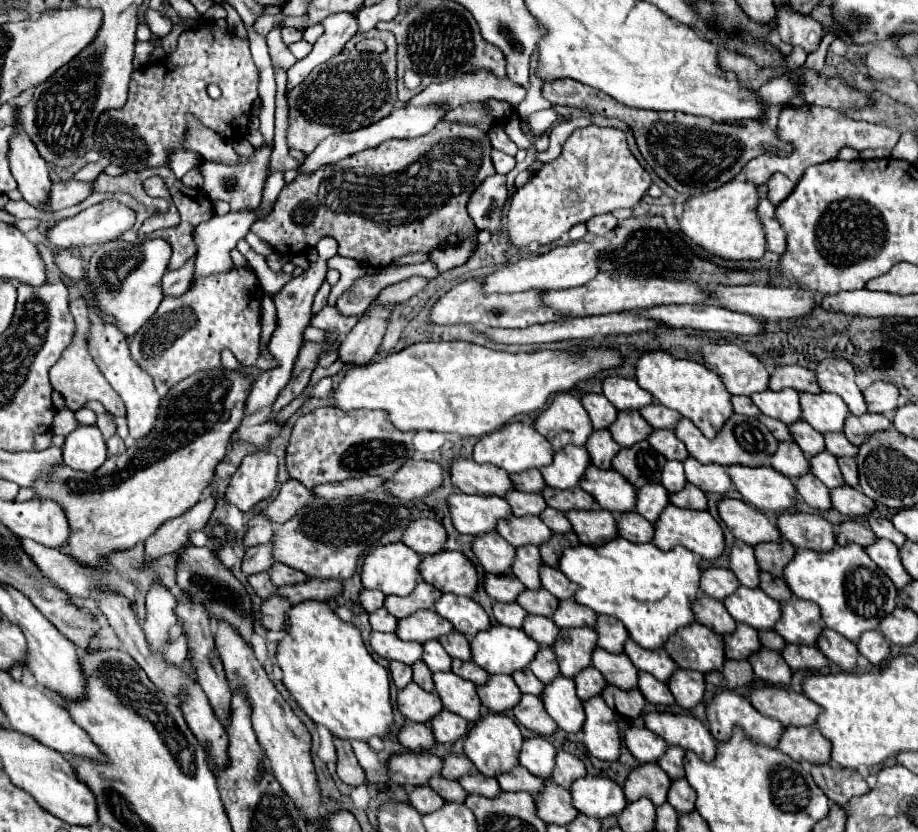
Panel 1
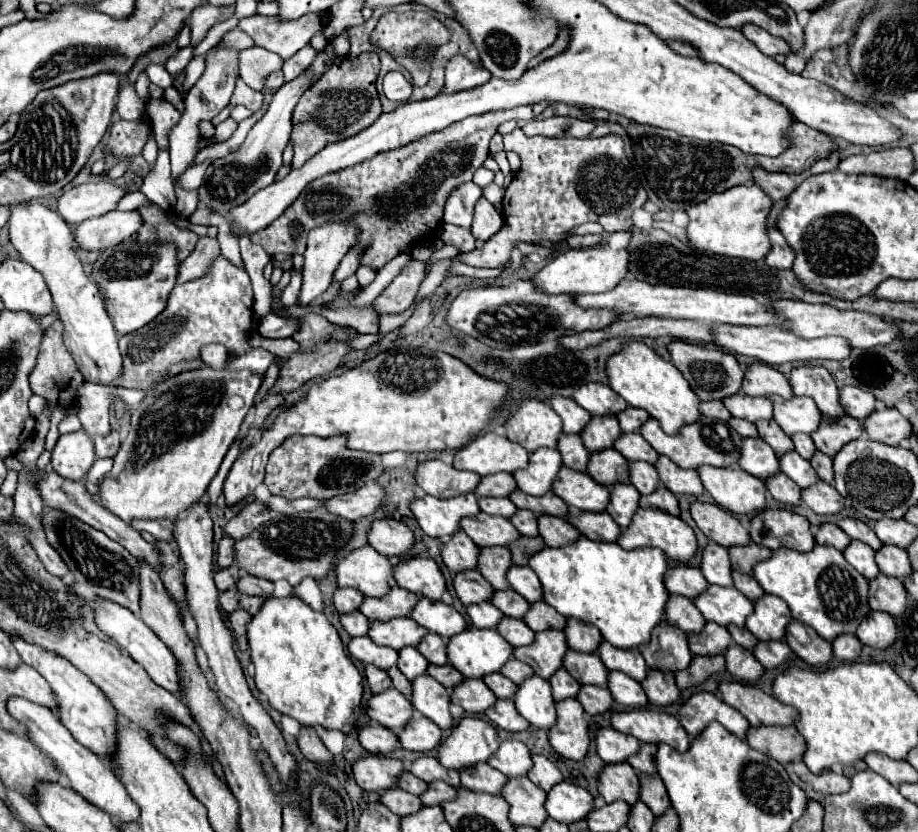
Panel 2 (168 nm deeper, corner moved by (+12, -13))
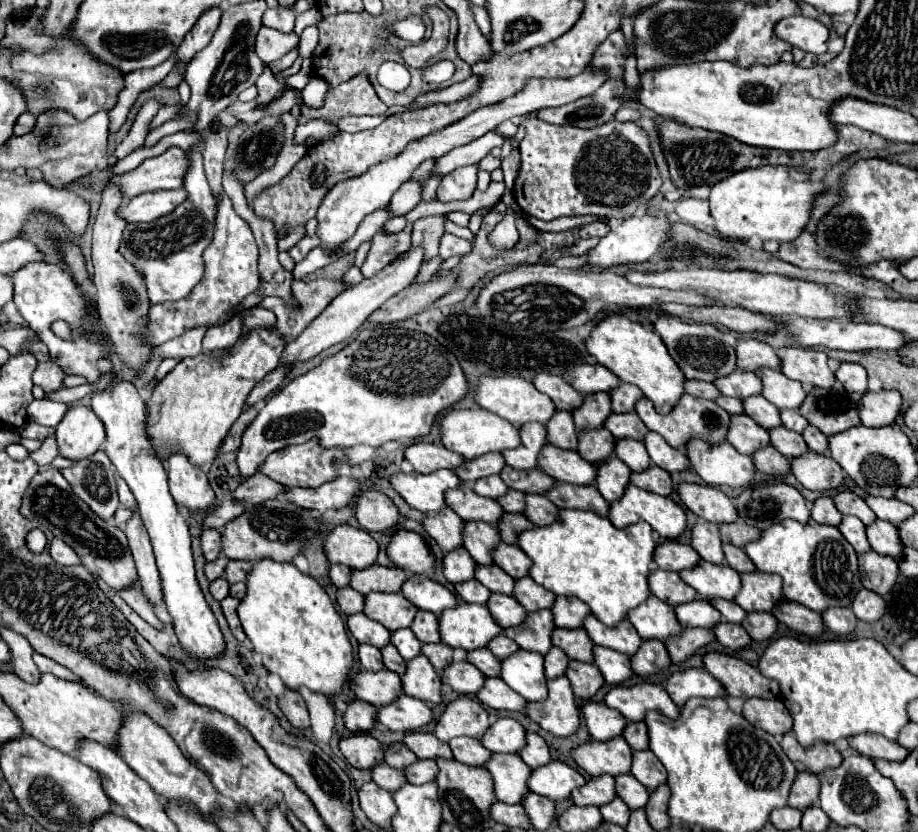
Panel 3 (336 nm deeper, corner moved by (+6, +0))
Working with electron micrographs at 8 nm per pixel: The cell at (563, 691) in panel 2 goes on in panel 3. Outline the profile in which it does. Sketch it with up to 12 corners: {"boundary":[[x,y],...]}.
{"boundary":[[553,646],[545,656],[545,674],[565,676],[569,656]]}

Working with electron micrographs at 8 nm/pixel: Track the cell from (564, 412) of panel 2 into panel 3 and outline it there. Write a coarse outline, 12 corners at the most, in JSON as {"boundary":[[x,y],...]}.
{"boundary":[[539,374],[535,388],[547,394],[557,410],[573,412],[583,394],[561,376]]}

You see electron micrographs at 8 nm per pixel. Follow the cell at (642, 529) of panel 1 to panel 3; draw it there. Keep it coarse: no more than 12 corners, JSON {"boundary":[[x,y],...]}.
{"boundary":[[557,482],[547,496],[559,508],[603,518],[609,502],[595,486]]}

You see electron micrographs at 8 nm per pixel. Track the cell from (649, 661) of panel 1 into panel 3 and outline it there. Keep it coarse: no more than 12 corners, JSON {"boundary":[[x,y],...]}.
{"boundary":[[595,616],[583,628],[597,646],[633,656],[643,644],[629,620],[607,628]]}

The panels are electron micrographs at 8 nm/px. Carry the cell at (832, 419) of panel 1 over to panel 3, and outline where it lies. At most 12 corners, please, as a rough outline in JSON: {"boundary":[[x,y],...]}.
{"boundary":[[763,370],[763,396],[779,410],[799,410],[803,384],[779,370]]}

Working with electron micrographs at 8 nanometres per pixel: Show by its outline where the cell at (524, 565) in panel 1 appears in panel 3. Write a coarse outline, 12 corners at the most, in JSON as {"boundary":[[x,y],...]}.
{"boundary":[[465,524],[465,548],[479,566],[493,564],[499,530]]}

